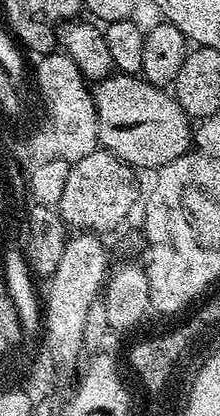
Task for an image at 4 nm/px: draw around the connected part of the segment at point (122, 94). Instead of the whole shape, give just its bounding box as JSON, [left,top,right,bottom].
[95,72,194,171]

